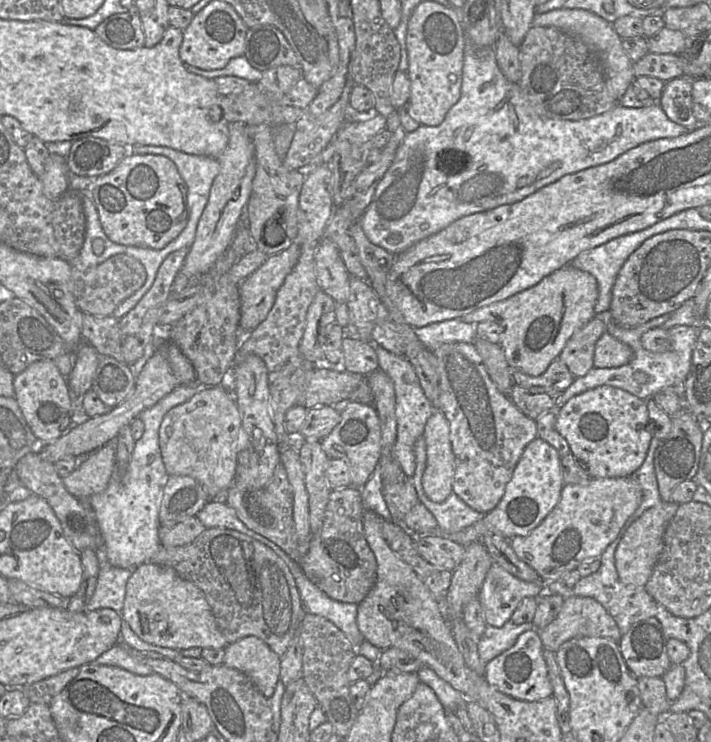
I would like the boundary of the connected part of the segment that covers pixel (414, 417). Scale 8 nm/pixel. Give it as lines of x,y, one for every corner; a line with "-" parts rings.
368,341
374,348
379,369
385,372
393,382
395,392
396,440
393,447
394,458
399,463
403,473
411,477
415,471
414,444
423,435
428,418
436,410
424,395
413,365
405,356
395,355
374,341

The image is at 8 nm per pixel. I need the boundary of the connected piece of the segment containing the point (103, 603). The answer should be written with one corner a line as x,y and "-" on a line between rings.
100,554
97,585
86,611
108,608
121,613
124,606
126,584
132,571
133,569
112,566

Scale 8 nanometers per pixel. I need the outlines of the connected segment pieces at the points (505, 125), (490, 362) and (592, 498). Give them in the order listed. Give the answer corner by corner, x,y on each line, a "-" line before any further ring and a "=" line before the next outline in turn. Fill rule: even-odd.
465,33
460,99
450,108
440,125
420,125
417,130
405,135
396,149
392,164
376,187
372,201
360,218
366,237
374,245
396,256
459,218
520,201
564,175
607,163
641,143
673,138
693,130
671,121
659,102
650,97
643,101
636,99
632,87
633,82
619,104
591,118
578,121
546,118
533,109
519,84
508,81
502,74
494,47
478,48
-
451,150
465,156
466,166
459,173
447,175
438,169
437,158
439,153
-
392,234
400,235
397,244
389,242
=
477,337
473,344
497,389
508,396
514,383
512,368
506,361
502,347
=
631,477
590,478
581,484
564,484
560,500
552,511
528,535
511,538
511,547
519,559
539,574
543,582
561,580
566,572
576,569
583,561
600,558
636,511
641,499
641,488

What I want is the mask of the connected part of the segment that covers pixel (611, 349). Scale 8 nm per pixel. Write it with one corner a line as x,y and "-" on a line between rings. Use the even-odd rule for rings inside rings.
605,332
596,342
594,367
610,368
627,364
633,358
632,349

